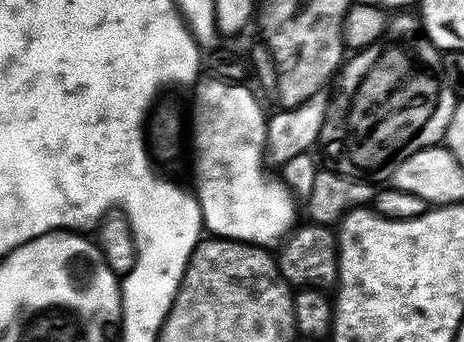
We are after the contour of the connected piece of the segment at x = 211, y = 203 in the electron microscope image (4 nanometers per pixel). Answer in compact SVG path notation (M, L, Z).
M199 82L196 87L198 92L194 95L194 151L198 154L194 159L194 179L198 182L196 198L202 206L205 230L220 239L253 243L256 247L267 249L274 249L274 246L277 248L295 230L298 207L294 204L294 191L278 175L279 180L266 172L268 115L262 112L262 107L258 104L257 97L249 91L249 86L213 82Z

